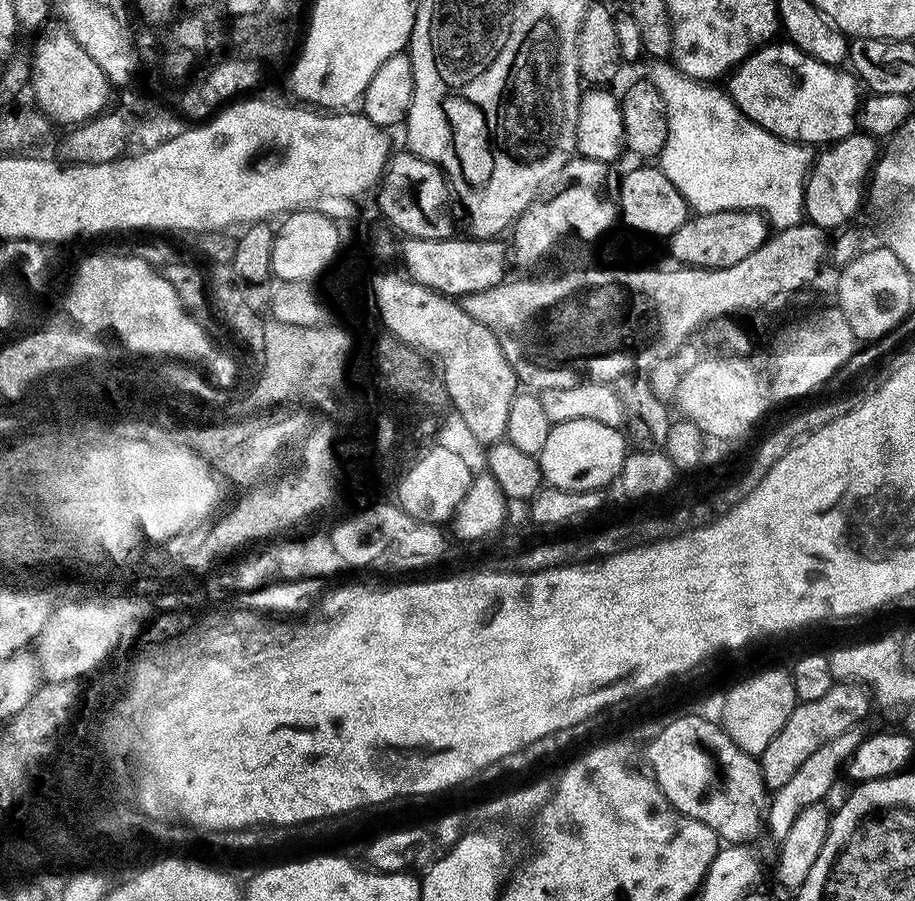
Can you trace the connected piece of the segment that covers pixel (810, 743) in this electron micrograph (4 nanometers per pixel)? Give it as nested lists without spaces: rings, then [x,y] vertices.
[[[856,682],[833,683],[832,688],[822,694],[822,698],[797,703],[790,718],[786,718],[782,730],[770,738],[766,750],[758,757],[766,788],[775,790],[786,786],[798,766],[802,766],[802,762],[806,762],[806,758],[810,758],[818,746],[826,746],[830,738],[838,738],[838,734],[859,725],[859,720],[868,712],[868,704],[870,708],[869,693]]]

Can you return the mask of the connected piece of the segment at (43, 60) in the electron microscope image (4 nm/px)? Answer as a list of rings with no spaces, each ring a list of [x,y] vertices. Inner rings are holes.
[[[49,23],[35,39],[36,49],[30,52],[30,89],[36,95],[35,105],[49,121],[57,120],[65,126],[81,125],[103,113],[112,104],[114,87],[111,81],[62,23]]]

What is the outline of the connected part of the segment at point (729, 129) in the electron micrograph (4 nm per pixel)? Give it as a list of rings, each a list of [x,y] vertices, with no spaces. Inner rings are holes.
[[[671,62],[653,63],[647,79],[665,99],[669,116],[669,136],[658,157],[658,167],[678,186],[693,213],[729,212],[753,208],[763,212],[777,229],[801,223],[804,212],[804,181],[814,163],[813,149],[794,140],[783,140],[766,131],[738,110],[723,87],[682,74]]]

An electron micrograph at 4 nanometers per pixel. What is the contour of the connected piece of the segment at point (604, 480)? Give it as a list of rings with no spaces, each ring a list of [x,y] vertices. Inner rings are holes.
[[[578,418],[570,422],[553,424],[546,446],[542,446],[539,464],[543,479],[553,488],[563,491],[594,491],[607,489],[607,484],[621,475],[624,460],[630,453],[625,433],[602,422]],[[625,440],[625,441],[624,441]]]

